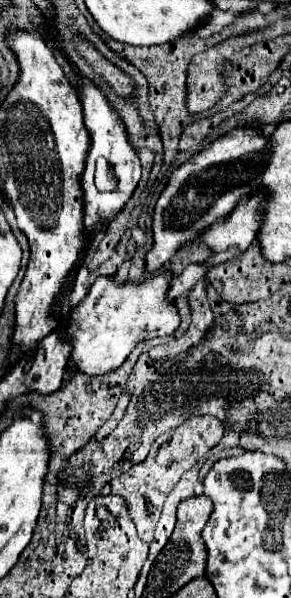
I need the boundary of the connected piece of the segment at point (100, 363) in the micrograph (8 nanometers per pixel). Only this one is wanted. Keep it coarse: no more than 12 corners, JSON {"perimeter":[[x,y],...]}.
{"perimeter":[[171,271],[97,277],[65,329],[69,369],[103,375],[181,317]]}

